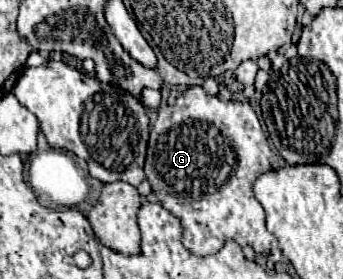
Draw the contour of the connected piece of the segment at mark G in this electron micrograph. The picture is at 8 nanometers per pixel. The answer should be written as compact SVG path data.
M190 85L174 105L158 109L158 119L150 131L144 173L162 207L180 219L182 245L190 253L212 255L224 247L224 241L232 239L240 247L252 247L258 257L266 257L272 251L274 235L268 233L264 225L264 211L254 197L252 185L262 173L276 171L280 165L282 161L268 147L262 125L248 101L224 101L220 97L206 95L200 85Z

